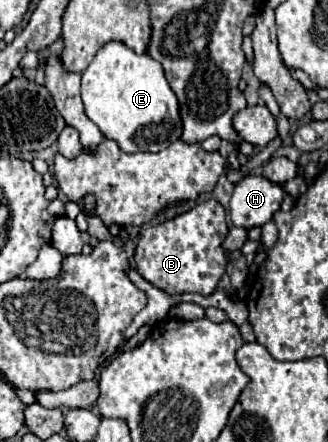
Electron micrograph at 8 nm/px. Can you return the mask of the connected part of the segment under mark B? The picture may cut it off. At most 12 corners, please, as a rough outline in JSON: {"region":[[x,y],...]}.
{"region":[[217,200],[141,232],[137,270],[209,296],[227,268]]}

